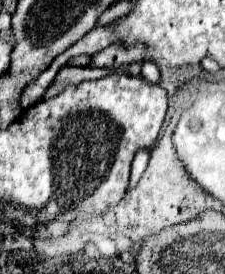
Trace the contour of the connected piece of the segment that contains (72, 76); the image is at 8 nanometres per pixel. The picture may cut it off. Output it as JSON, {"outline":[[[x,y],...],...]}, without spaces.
{"outline":[[[65,67],[53,81],[53,85],[47,89],[45,99],[55,97],[57,93],[61,93],[67,85],[77,85],[85,79],[99,79],[103,75],[107,75],[107,69],[89,69],[89,67]]]}

